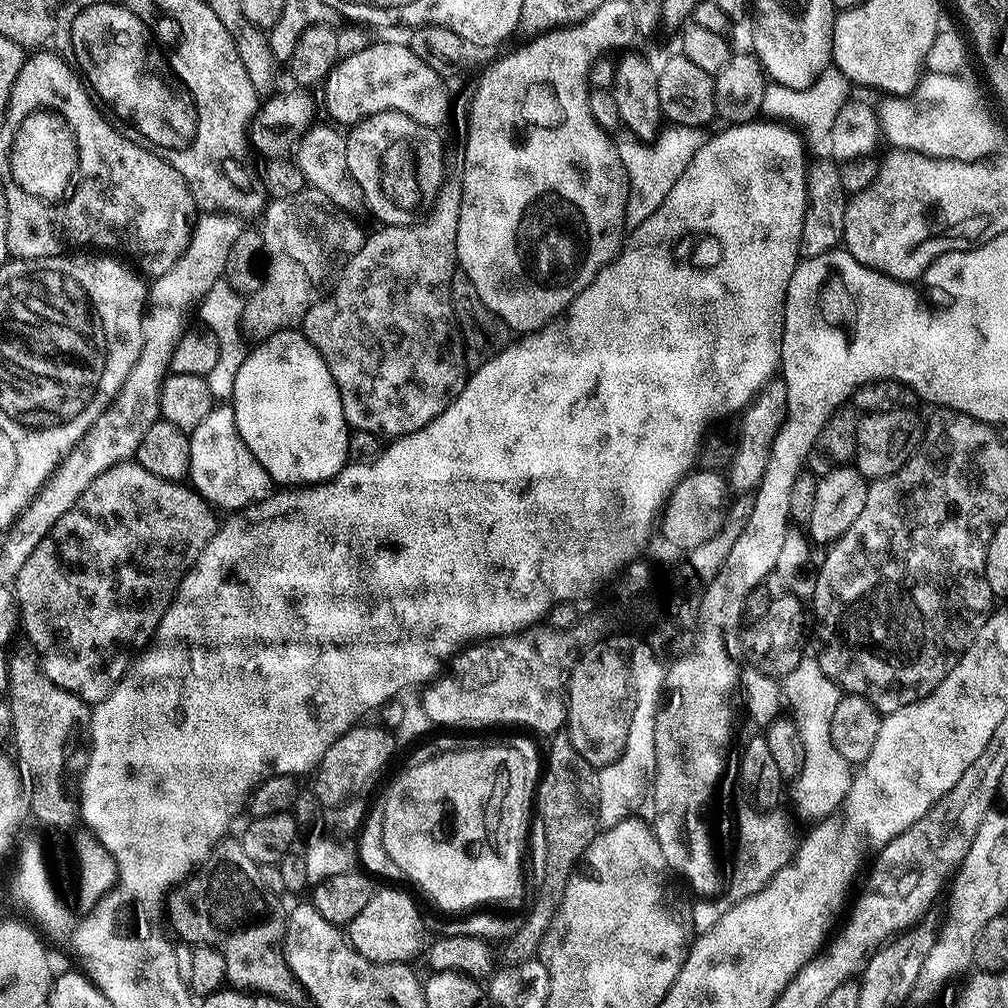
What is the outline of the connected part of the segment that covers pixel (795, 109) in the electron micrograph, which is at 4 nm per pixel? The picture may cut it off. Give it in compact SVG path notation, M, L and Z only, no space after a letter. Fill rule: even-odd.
M830 66L809 88L794 90L790 86L769 83L762 94L762 113L768 118L779 118L784 122L791 122L802 133L803 143L813 157L831 157L831 143L833 135L831 126L834 118L842 110L842 106L850 99L850 82L835 66Z

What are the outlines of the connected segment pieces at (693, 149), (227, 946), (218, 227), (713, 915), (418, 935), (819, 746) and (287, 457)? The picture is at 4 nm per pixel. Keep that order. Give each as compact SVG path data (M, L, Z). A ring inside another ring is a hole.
M672 124L660 128L658 135L651 142L640 140L629 130L615 133L614 143L618 150L618 158L628 175L628 201L624 219L629 229L637 228L646 218L664 204L664 200L674 190L674 182L682 178L686 166L698 154L698 150L706 139L705 129L691 128L681 124Z
M221 839L195 871L167 893L166 920L172 923L173 930L188 946L209 944L220 951L222 958L226 958L227 983L233 989L275 996L278 1000L295 1001L295 996L299 997L302 989L284 961L286 916L283 911L280 913L280 904L276 901L279 900L277 893L271 892L262 882L261 865L255 864L246 855L239 839L228 839Z
M204 212L195 219L191 234L191 240L186 250L177 262L166 270L166 273L155 277L156 283L160 284L160 300L164 304L176 304L172 312L180 312L187 315L201 300L206 293L218 284L227 273L229 255L232 253L234 242L239 238L242 225L237 215L225 212Z
M742 800L736 810L736 848L730 876L726 878L723 892L715 897L697 899L691 905L692 927L697 933L712 929L725 914L740 901L744 901L764 890L773 880L774 874L789 863L796 849L796 837L787 816L780 808L758 809L749 801Z
M384 886L384 889L373 891L370 902L366 902L366 908L346 925L346 937L352 949L362 958L366 958L371 964L397 965L401 962L411 961L411 956L420 948L420 939L424 936L424 924L420 921L420 912L416 904L404 892L399 892L399 887Z
M801 658L798 666L783 677L782 688L786 693L786 704L792 707L791 715L798 726L800 741L804 747L804 767L790 784L792 804L800 816L811 822L819 822L833 815L844 803L852 785L854 775L848 760L838 754L838 746L830 738L830 718L834 718L834 706L838 706L842 689L822 674L819 659Z
M300 330L275 332L257 344L260 345L247 353L241 369L238 370L230 401L242 442L277 485L311 486L332 480L349 463L350 429L342 410L338 386L322 354L318 354L316 347Z

